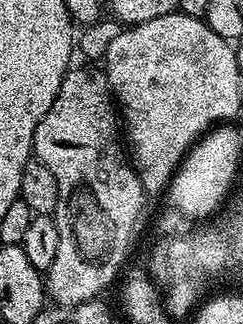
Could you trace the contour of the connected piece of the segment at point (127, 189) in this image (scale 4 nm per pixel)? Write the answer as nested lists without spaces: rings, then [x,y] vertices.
[[[86,67],[90,69],[71,68],[64,75],[64,79],[60,83],[60,91],[56,95],[56,99],[52,103],[52,107],[48,111],[48,115],[44,115],[44,119],[40,119],[40,127],[36,127],[36,135],[34,136],[33,156],[40,162],[44,163],[44,167],[48,167],[48,171],[52,171],[52,176],[56,178],[56,191],[58,198],[56,199],[56,207],[52,214],[56,227],[60,231],[60,248],[56,251],[56,259],[52,262],[52,267],[45,274],[44,284],[49,300],[58,307],[69,307],[79,305],[85,301],[92,301],[103,296],[102,292],[113,283],[119,280],[120,274],[123,272],[124,266],[127,264],[126,252],[130,249],[130,236],[134,233],[134,224],[138,221],[138,216],[142,213],[142,201],[144,202],[144,194],[140,179],[134,173],[134,166],[130,163],[127,150],[124,148],[123,138],[120,136],[120,113],[116,108],[116,98],[110,91],[110,84],[106,78],[105,72],[96,70],[94,67]]]

